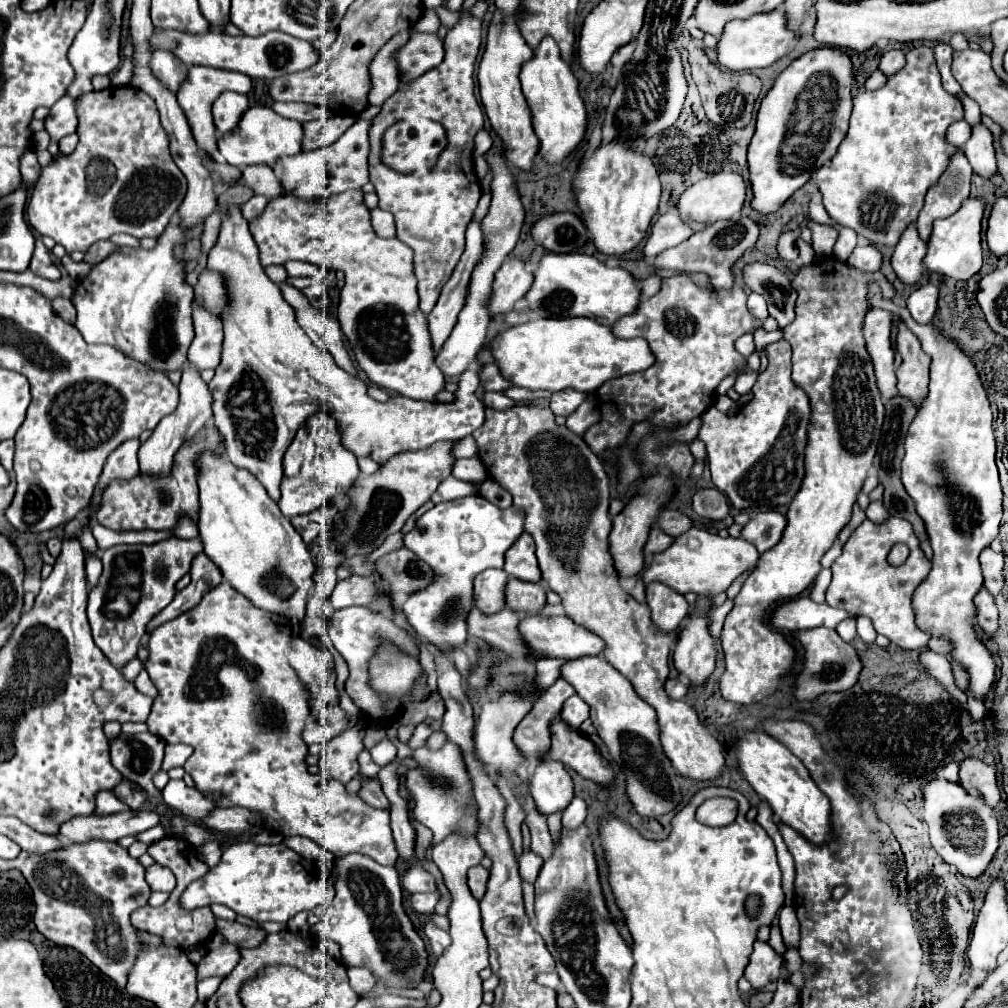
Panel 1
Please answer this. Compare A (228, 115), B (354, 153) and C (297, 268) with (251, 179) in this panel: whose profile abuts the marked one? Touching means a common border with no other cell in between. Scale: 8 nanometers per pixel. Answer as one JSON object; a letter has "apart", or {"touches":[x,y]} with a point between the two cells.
{"A":"apart","B":{"touches":[277,181]},"C":"apart"}

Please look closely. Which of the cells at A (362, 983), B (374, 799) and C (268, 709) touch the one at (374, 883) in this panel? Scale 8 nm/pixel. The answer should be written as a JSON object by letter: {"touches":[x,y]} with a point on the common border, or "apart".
{"A":{"touches":[369,970]},"B":"apart","C":{"touches":[368,856]}}

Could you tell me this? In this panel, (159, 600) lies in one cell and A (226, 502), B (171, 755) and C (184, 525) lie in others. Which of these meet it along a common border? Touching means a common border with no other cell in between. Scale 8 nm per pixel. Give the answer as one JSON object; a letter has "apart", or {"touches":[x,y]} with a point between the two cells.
{"A":{"touches":[201,543]},"B":"apart","C":{"touches":[183,539]}}

